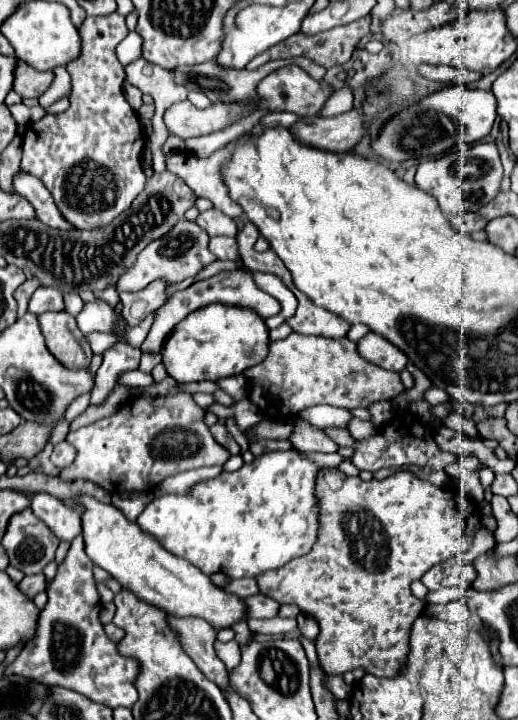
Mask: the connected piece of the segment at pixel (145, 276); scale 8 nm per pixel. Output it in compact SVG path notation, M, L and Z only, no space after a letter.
M180 219L170 233L166 233L164 237L152 241L146 249L142 249L138 253L136 263L124 273L120 275L120 279L116 281L116 291L128 291L128 293L138 293L142 291L148 283L156 281L156 279L164 279L168 283L176 283L182 281L186 277L194 277L202 267L210 265L216 261L216 255L208 249L208 233L204 229L200 229L194 221L186 221Z

